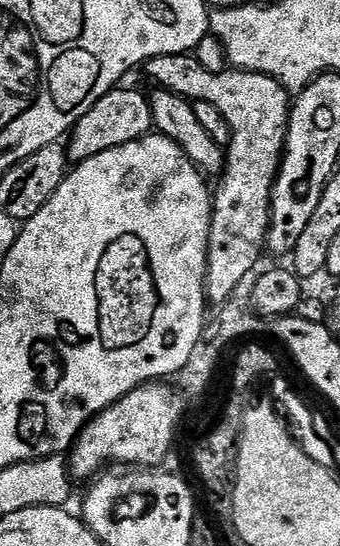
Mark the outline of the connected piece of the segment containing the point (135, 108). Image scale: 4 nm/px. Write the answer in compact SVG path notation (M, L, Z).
M118 87L111 90L79 123L75 123L67 137L67 152L70 162L80 163L99 155L103 151L111 151L111 147L126 145L140 137L150 136L153 129L153 116L148 96L137 89Z

